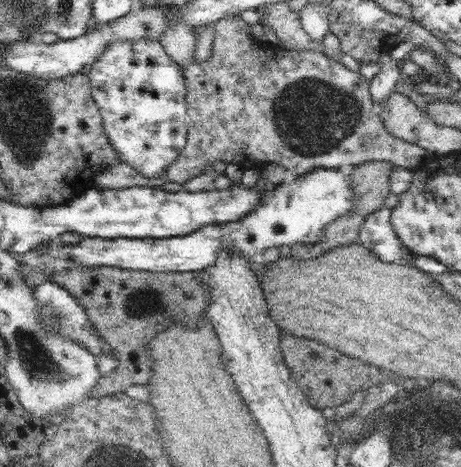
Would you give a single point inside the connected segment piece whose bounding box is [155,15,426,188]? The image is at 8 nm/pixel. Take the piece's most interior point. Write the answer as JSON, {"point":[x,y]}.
{"point":[253,102]}

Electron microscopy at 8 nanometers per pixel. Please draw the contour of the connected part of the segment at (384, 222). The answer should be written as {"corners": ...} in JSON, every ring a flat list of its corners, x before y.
{"corners":[[382,208,369,214,360,228,358,243,364,245,385,262,406,264,406,250,390,224,391,209]]}

